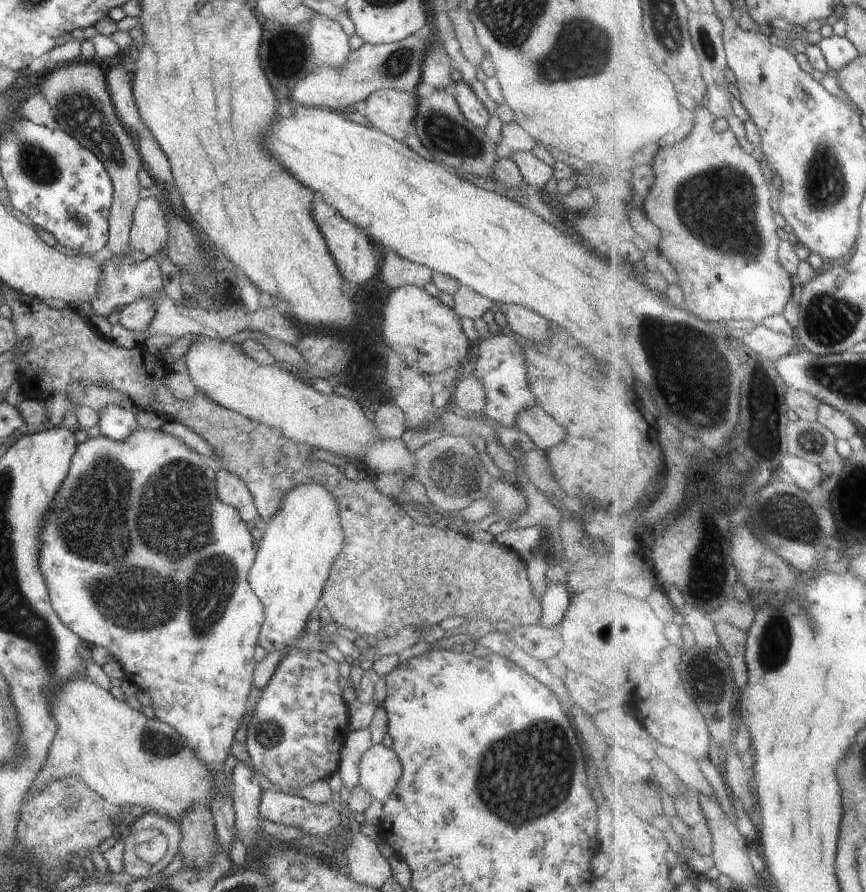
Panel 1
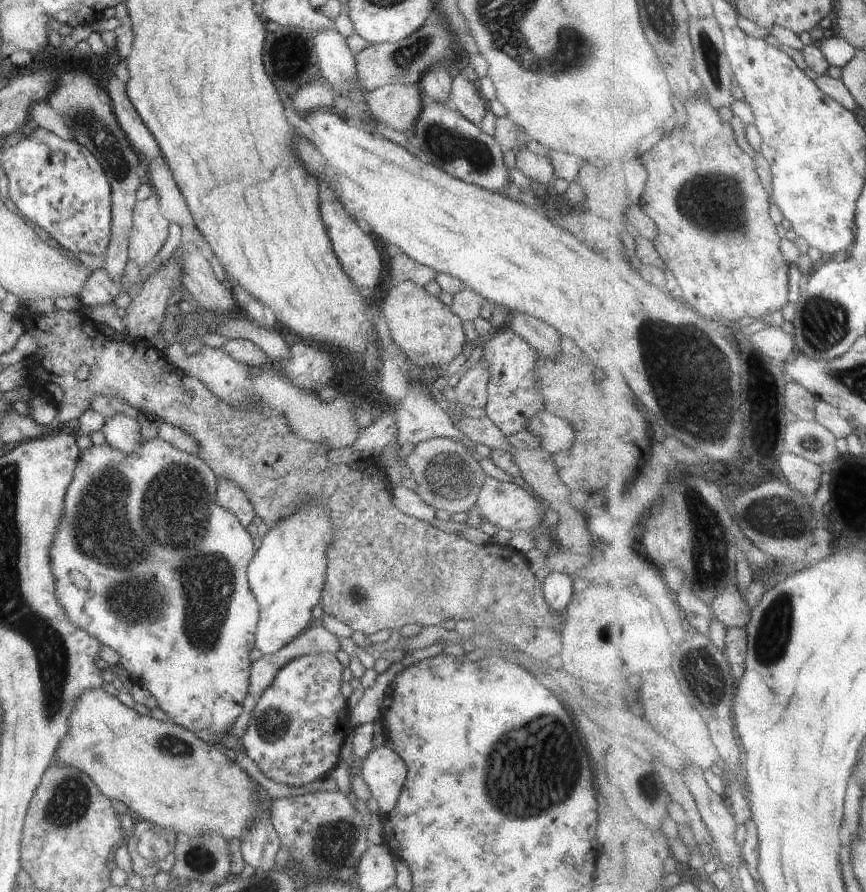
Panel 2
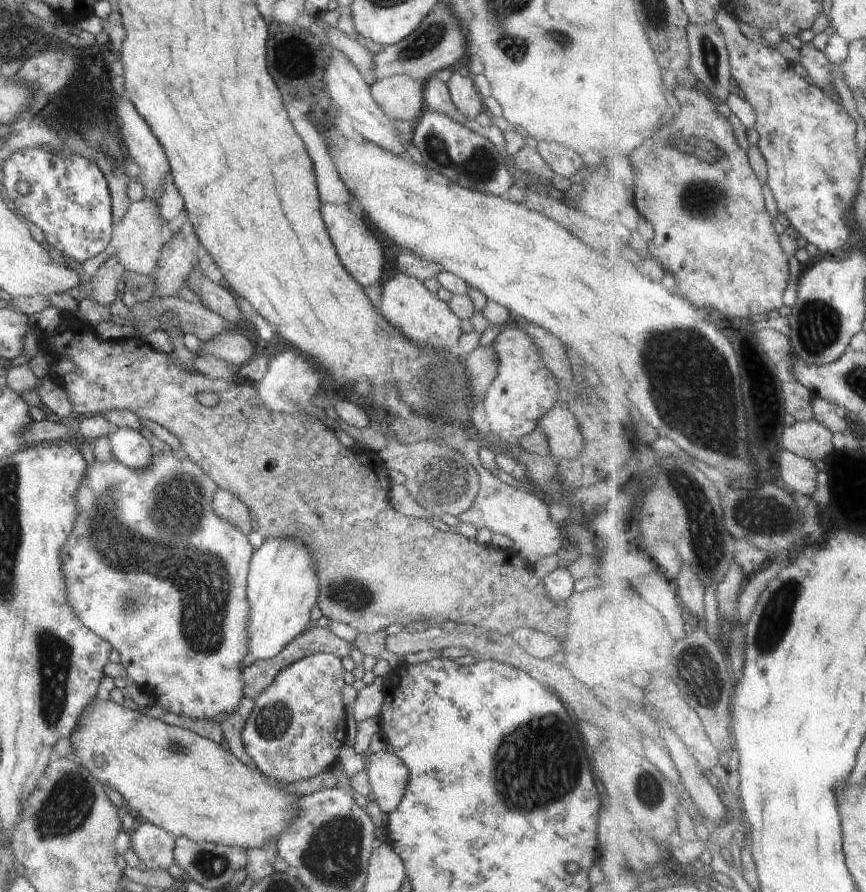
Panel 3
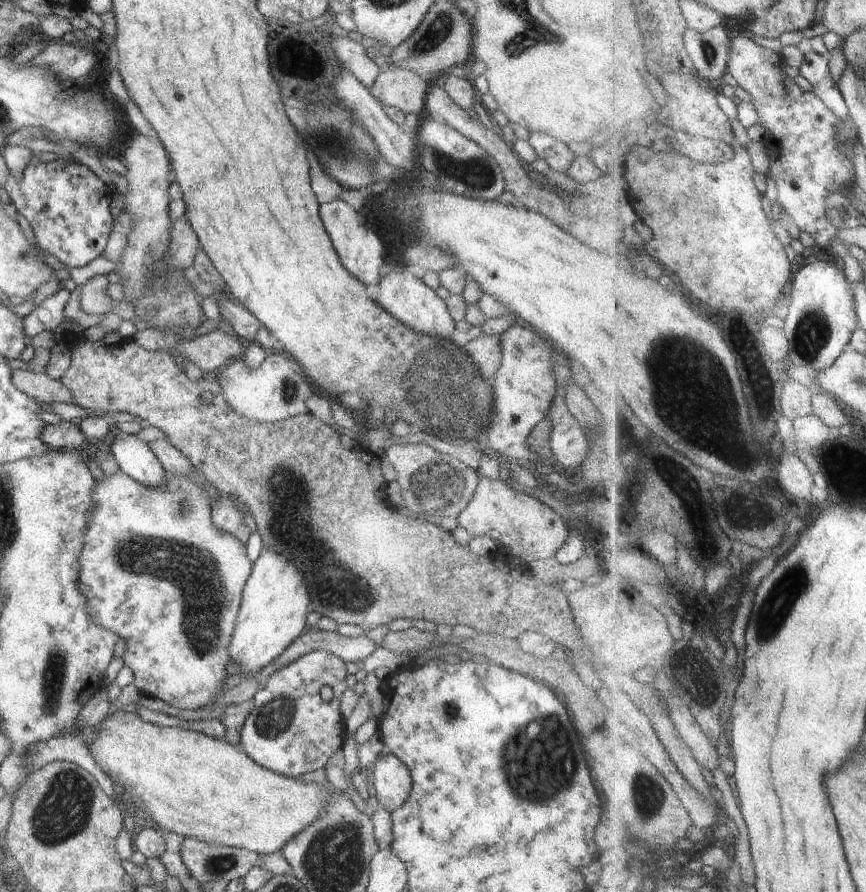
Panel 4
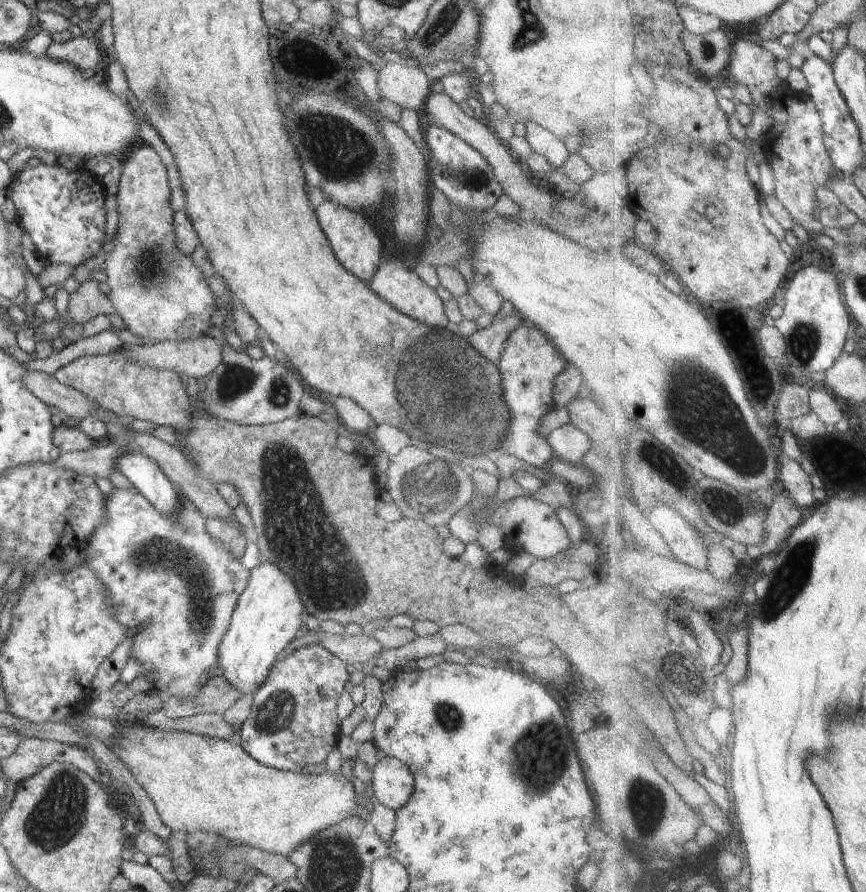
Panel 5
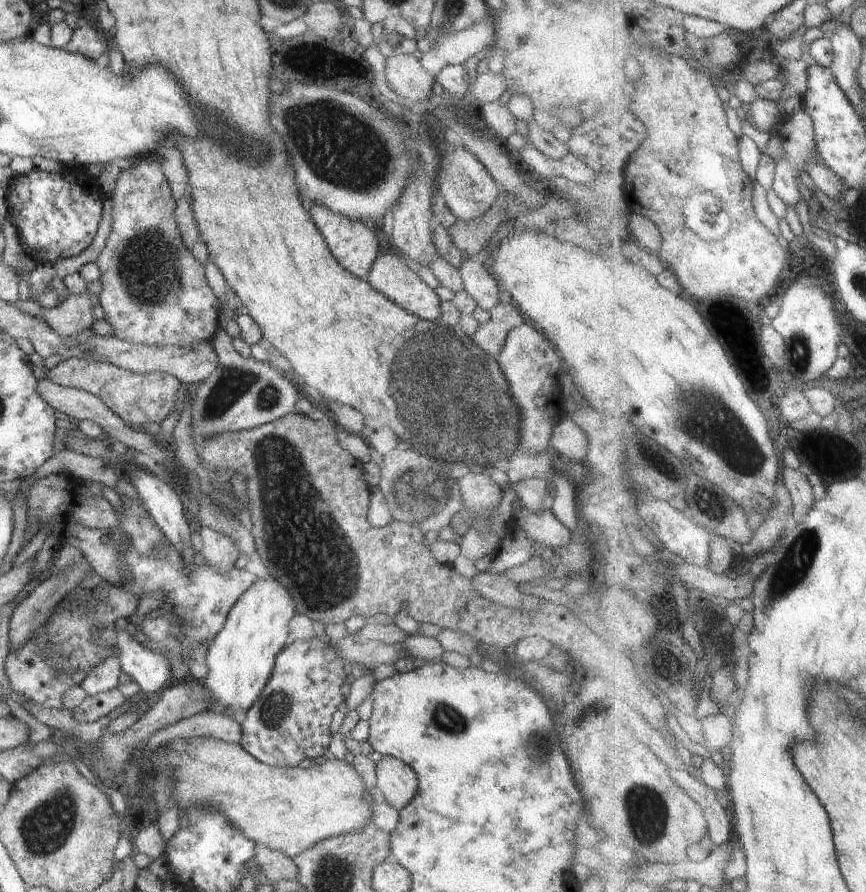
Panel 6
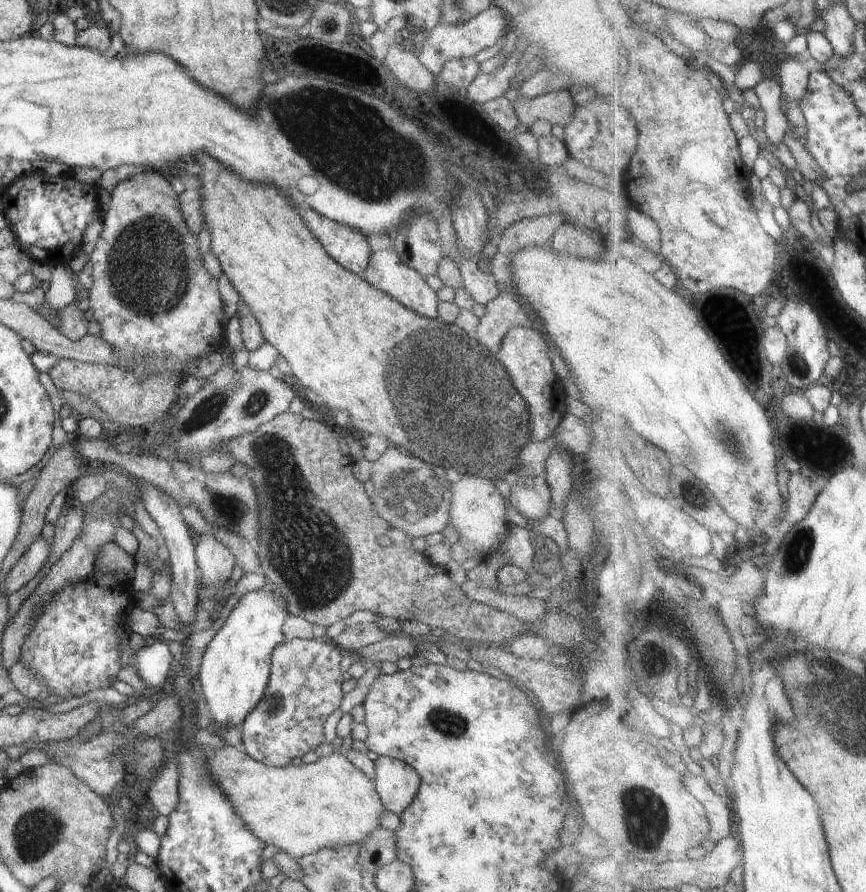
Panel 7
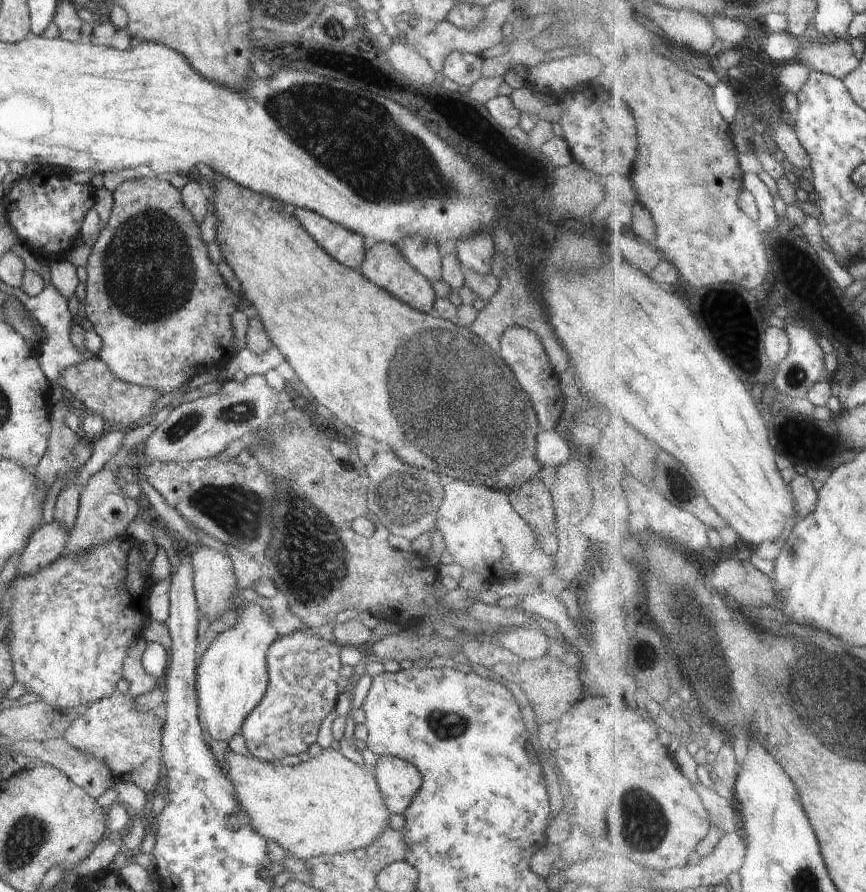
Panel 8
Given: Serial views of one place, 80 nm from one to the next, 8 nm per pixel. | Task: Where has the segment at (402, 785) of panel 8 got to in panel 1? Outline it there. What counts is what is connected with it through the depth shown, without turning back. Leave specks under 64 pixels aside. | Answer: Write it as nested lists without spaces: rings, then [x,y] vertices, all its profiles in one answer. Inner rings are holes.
[[[382,743],[374,744],[370,750],[364,752],[359,770],[359,786],[362,786],[374,801],[384,806],[402,774],[396,754]]]

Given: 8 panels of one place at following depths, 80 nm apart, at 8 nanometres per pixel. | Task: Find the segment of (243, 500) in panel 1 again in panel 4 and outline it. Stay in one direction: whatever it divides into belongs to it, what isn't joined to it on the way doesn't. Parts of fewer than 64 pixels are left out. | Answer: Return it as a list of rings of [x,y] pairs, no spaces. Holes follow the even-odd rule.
[[[222,493],[216,496],[216,500],[212,502],[210,518],[212,518],[212,524],[222,530],[222,532],[228,532],[232,534],[234,538],[238,538],[242,544],[246,547],[249,540],[249,535],[252,534],[249,531],[244,521],[242,512],[234,506],[234,502],[230,501],[226,496],[222,496]]]

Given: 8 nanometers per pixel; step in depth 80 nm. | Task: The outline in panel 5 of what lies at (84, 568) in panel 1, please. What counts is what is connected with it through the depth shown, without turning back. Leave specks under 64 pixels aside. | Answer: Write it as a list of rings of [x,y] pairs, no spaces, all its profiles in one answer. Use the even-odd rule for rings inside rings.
[[[114,487],[110,496],[104,495],[104,506],[106,516],[102,524],[96,526],[86,546],[82,547],[86,554],[83,566],[90,568],[106,586],[114,604],[114,618],[120,626],[135,632],[126,647],[130,656],[136,656],[146,670],[156,668],[150,676],[138,676],[127,689],[133,695],[156,689],[163,697],[194,698],[211,680],[208,672],[216,668],[220,640],[228,632],[230,618],[240,594],[248,586],[251,572],[222,542],[212,540],[206,532],[206,519],[202,512],[186,495],[184,498],[178,496],[178,506],[172,518],[162,516],[136,488]]]

